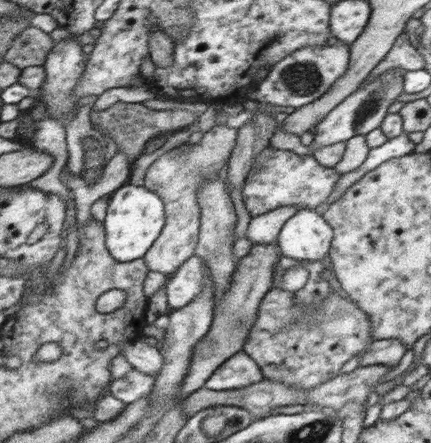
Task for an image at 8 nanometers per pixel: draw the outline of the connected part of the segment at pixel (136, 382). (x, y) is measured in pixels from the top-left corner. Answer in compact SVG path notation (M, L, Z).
M132 368L125 376L111 379L105 393L127 405L149 394L155 383L154 378L156 374L157 372L154 372L154 374L149 376L144 372L139 372L137 369Z

